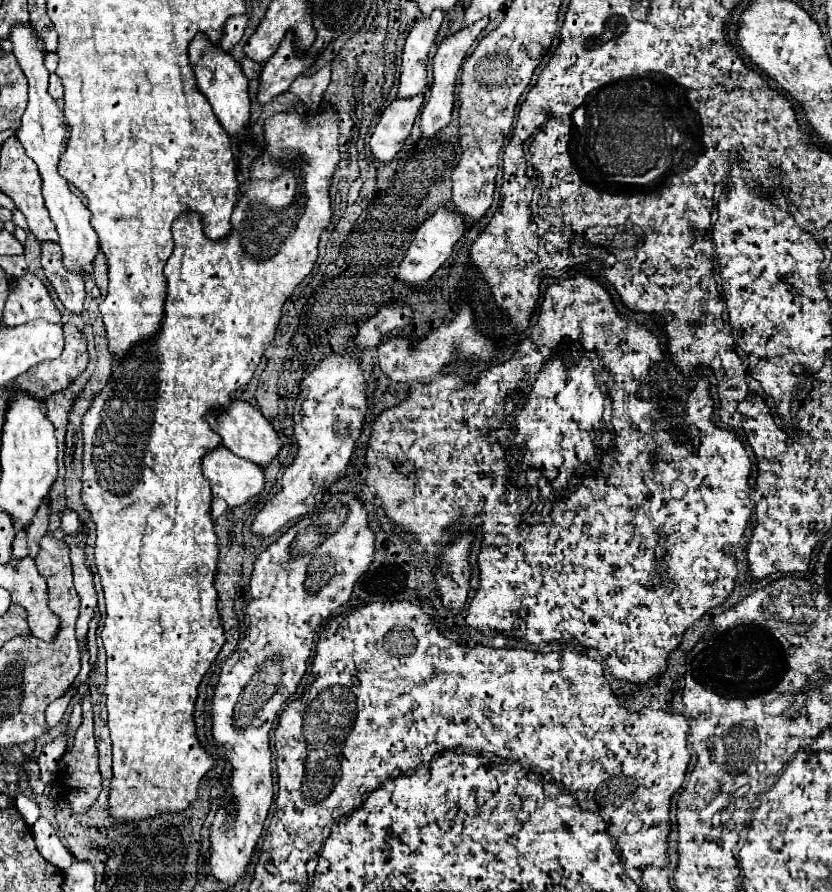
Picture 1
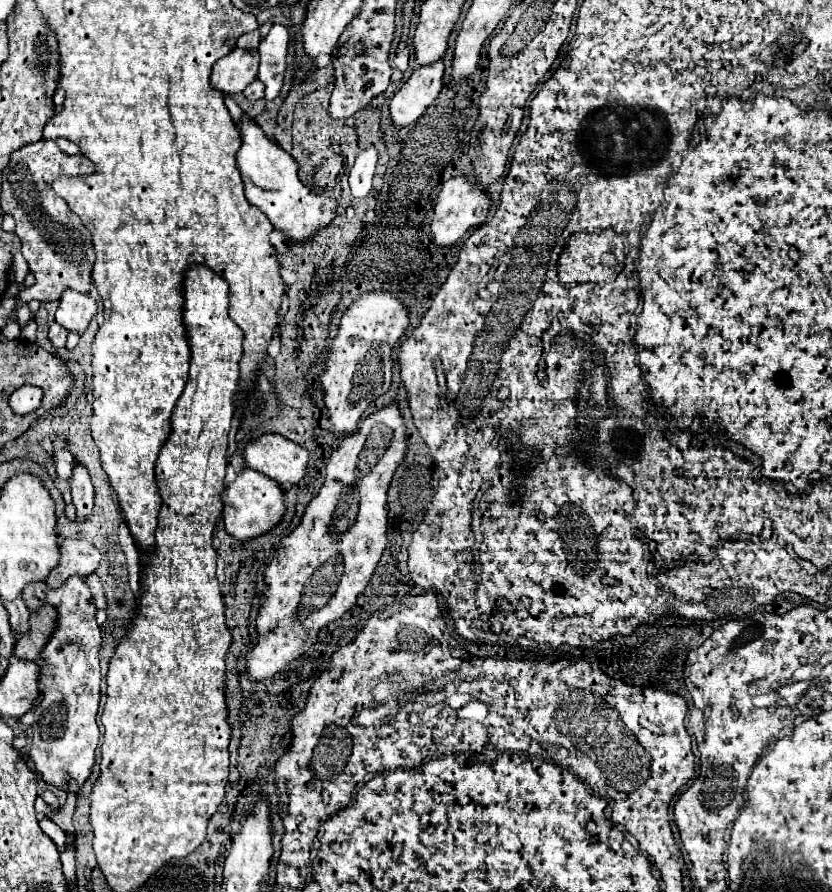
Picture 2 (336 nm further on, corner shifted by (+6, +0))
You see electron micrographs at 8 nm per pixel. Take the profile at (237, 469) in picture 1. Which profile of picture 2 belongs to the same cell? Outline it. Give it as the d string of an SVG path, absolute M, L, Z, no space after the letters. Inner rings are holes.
M244 468L238 478L224 490L222 494L222 504L224 504L224 510L222 510L222 520L224 520L224 526L226 526L226 532L236 538L236 540L254 540L262 534L268 534L284 516L286 512L286 506L284 506L284 492L282 488L266 478L264 474L258 474L250 468Z

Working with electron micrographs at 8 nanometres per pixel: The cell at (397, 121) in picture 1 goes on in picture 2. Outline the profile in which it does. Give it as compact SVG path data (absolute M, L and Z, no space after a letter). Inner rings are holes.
M442 60L428 66L420 66L410 74L406 84L394 94L390 102L390 116L396 126L408 126L426 112L426 108L438 98L442 90L442 76Z

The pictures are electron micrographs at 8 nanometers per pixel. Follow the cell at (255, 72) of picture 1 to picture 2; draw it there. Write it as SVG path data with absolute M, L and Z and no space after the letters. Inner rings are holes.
M254 80L254 82L244 90L244 96L246 96L248 100L260 100L260 98L264 98L262 82L260 82L260 80Z

